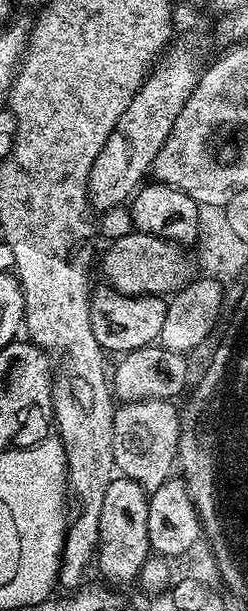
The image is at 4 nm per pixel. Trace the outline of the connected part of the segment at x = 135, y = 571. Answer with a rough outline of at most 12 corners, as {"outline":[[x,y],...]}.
{"outline":[[112,478],[101,505],[97,567],[138,580],[152,554],[149,498]]}

